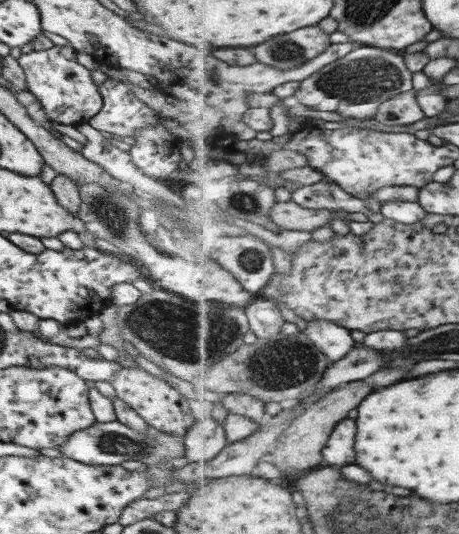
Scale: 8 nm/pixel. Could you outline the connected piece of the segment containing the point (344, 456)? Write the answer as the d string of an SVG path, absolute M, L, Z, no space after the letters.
M346 418L334 428L332 436L329 436L323 451L326 465L342 467L354 464L356 460L354 442L356 442L356 422Z

